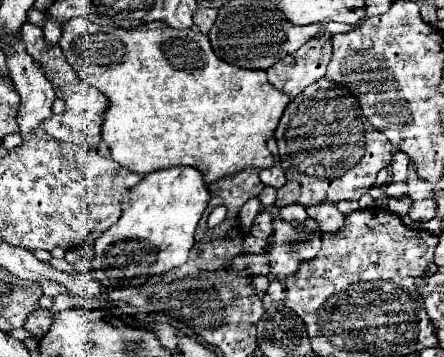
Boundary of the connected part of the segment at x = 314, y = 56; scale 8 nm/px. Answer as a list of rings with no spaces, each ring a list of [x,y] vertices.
[[[323,29],[293,55],[279,59],[271,69],[267,69],[269,83],[291,97],[297,97],[307,85],[325,77],[331,55],[331,33]]]

